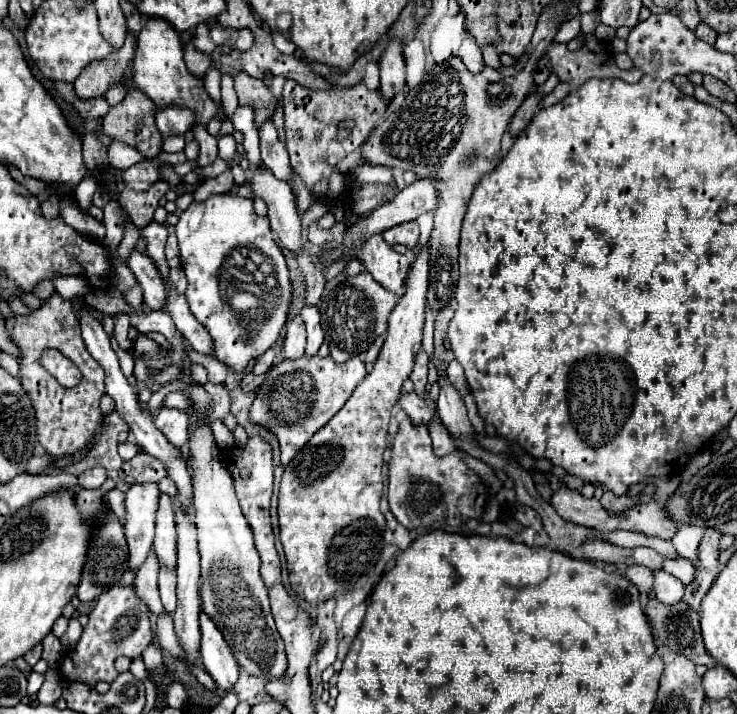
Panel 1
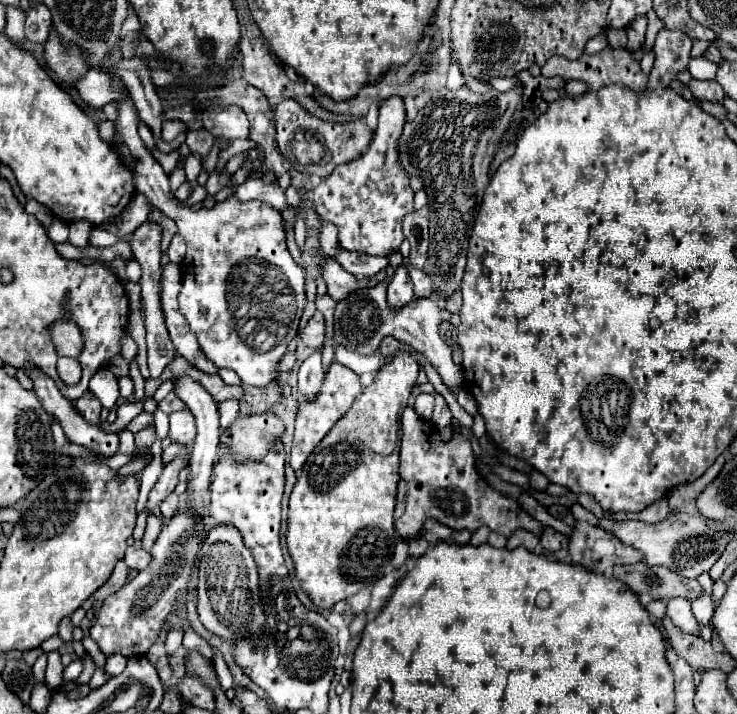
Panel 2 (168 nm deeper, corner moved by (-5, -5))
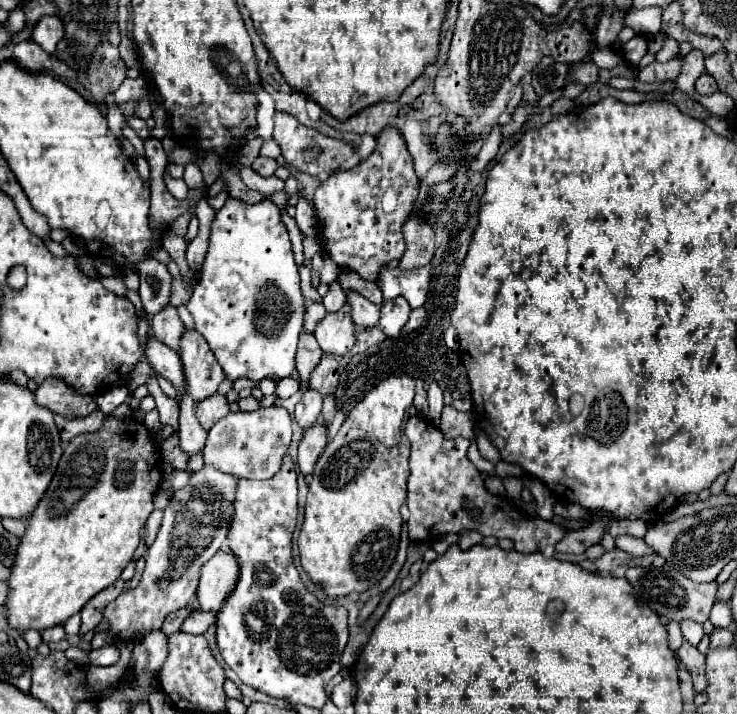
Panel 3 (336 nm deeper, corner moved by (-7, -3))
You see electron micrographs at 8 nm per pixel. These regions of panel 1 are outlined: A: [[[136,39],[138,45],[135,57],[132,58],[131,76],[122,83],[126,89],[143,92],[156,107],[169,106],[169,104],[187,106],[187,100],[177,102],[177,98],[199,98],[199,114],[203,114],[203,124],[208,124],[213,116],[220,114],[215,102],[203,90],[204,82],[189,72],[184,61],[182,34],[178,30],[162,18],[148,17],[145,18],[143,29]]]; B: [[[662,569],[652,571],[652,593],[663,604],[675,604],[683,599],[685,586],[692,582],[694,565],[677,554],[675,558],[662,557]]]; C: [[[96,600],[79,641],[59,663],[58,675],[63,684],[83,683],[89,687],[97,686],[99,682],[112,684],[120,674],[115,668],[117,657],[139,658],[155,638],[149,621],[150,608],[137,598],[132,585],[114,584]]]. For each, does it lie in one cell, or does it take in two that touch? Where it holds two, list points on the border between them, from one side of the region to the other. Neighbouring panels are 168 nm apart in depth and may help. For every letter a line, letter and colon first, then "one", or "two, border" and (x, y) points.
A: one
B: two, border (661, 569), (677, 577), (684, 586)
C: one

